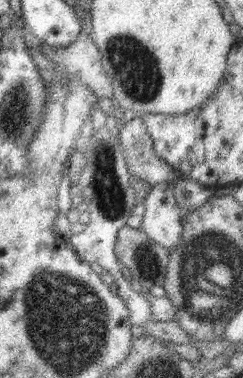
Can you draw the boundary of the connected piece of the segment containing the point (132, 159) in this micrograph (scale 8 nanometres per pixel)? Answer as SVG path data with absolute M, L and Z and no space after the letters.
M142 114L127 120L117 134L120 134L126 168L135 180L143 180L152 186L174 183L174 169L156 155Z

